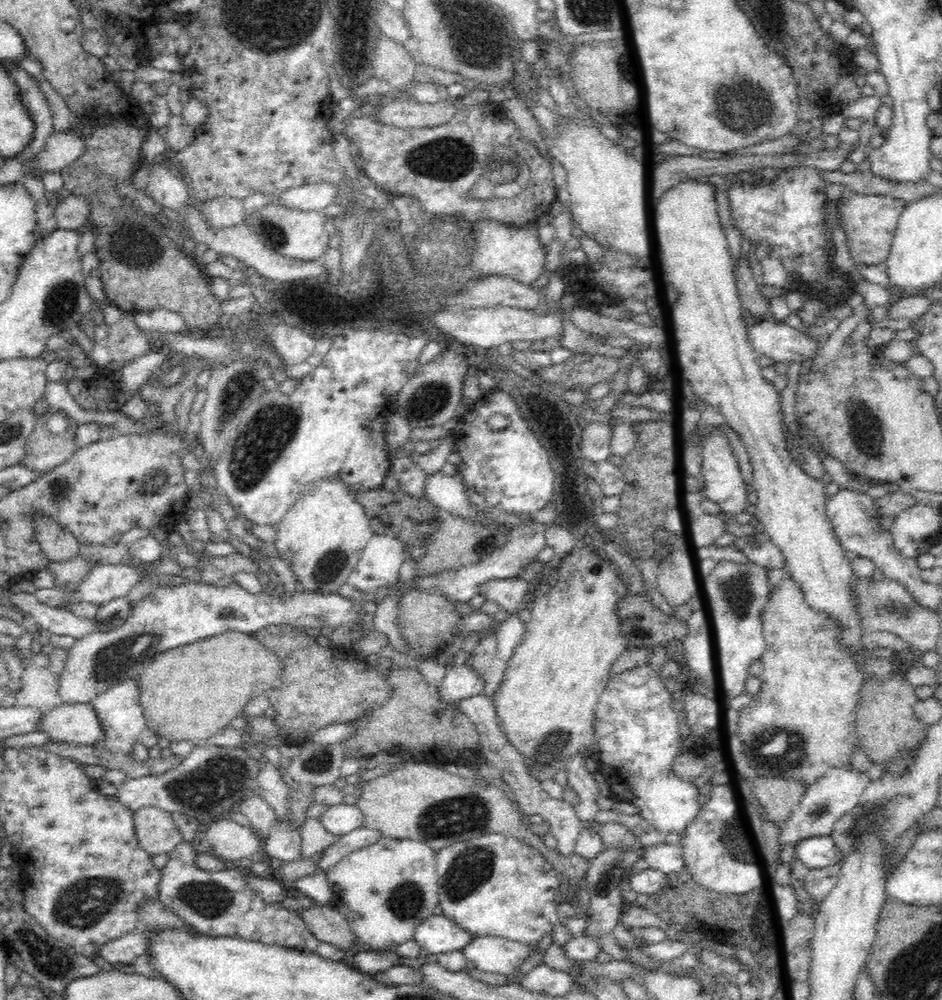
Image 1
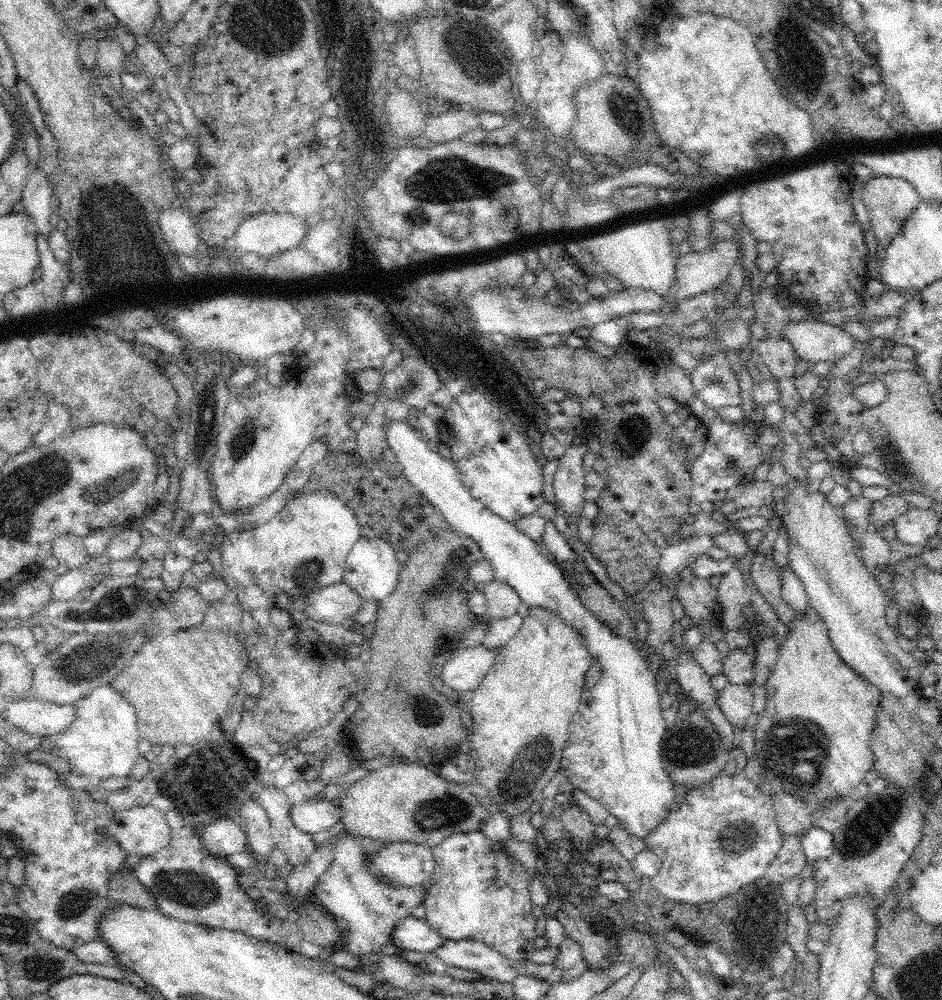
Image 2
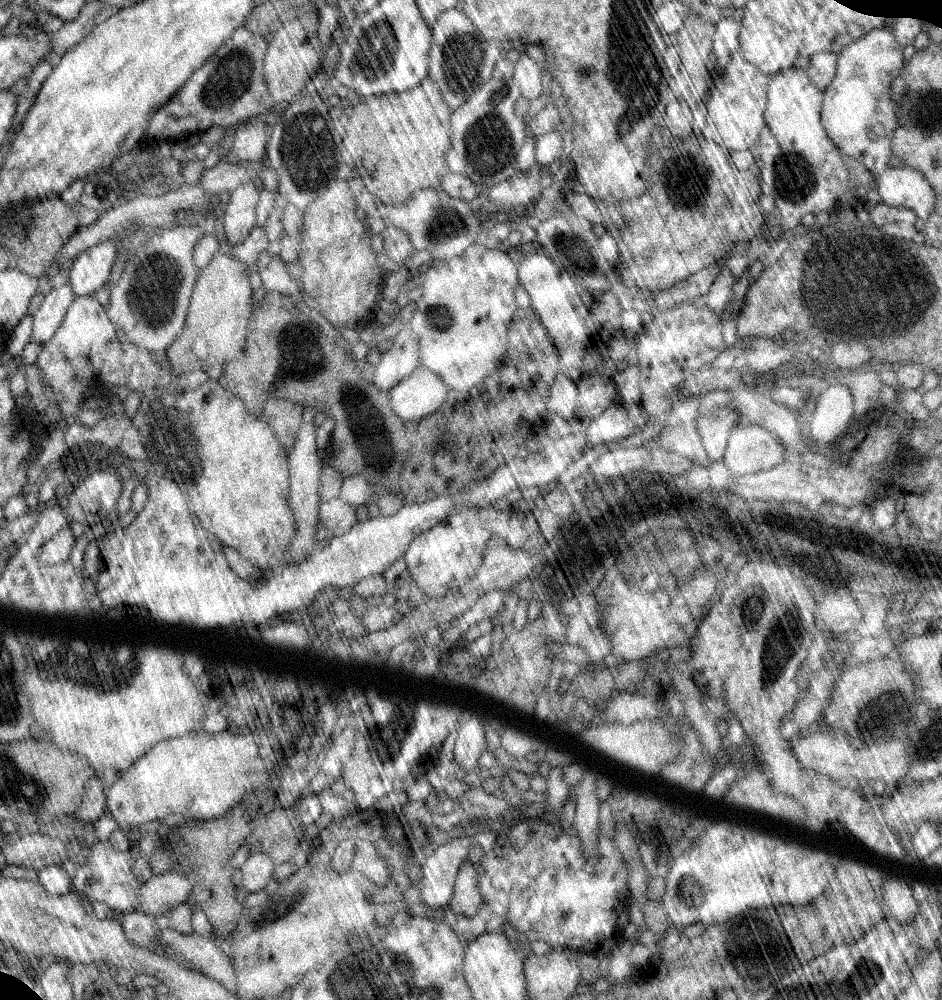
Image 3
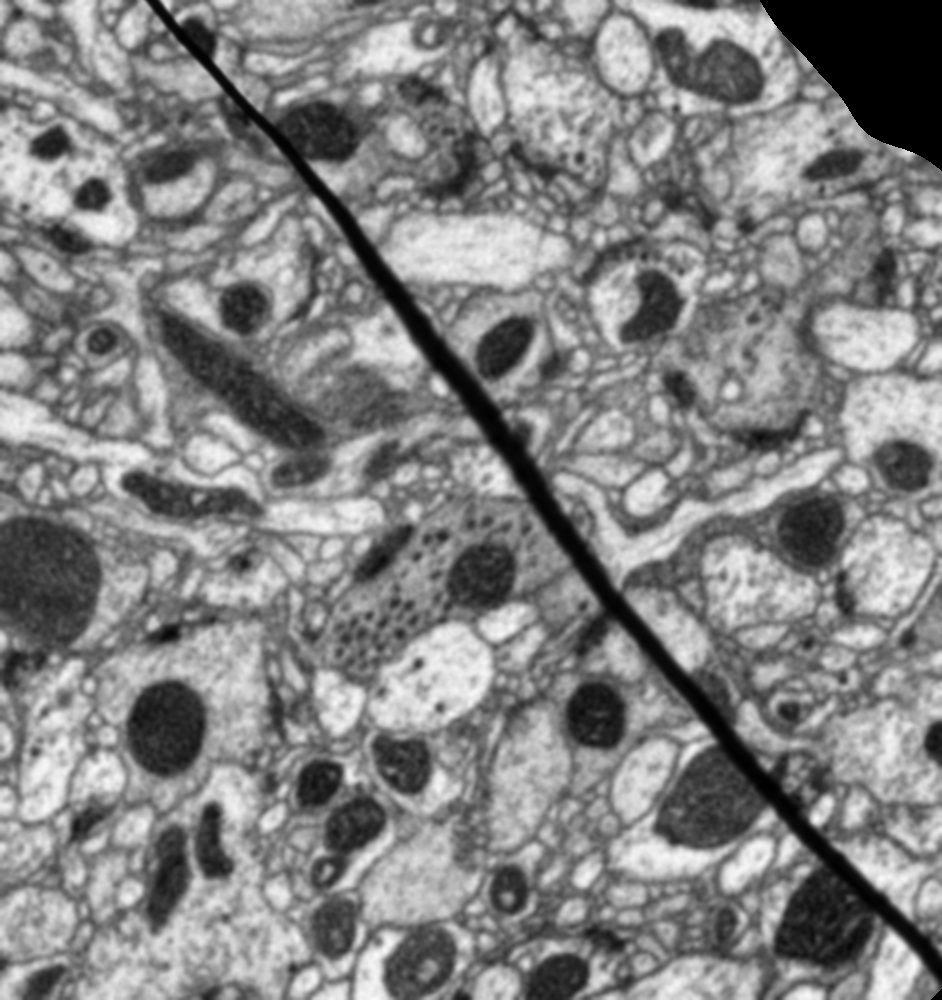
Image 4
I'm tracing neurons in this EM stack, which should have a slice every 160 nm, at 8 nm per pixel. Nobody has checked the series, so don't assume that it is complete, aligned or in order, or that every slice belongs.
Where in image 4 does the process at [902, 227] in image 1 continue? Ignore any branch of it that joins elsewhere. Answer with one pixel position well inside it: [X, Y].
[622, 49]

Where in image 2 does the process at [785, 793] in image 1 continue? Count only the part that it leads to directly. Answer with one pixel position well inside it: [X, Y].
[794, 818]

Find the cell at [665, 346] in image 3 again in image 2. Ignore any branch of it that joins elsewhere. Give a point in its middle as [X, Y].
[250, 320]

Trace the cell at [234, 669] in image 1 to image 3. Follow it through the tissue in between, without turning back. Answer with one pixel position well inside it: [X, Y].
[395, 144]

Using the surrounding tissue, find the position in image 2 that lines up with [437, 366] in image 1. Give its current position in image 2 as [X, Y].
[420, 343]

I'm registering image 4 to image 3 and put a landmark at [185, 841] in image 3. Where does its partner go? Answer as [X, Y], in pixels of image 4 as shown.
[859, 267]

